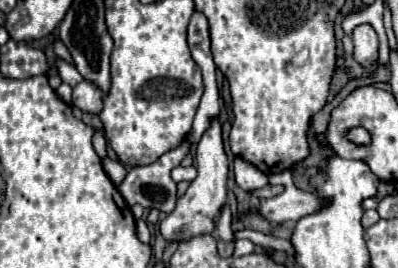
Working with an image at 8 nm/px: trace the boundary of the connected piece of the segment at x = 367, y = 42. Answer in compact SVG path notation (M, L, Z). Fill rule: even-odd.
M359 24L353 34L351 34L353 42L355 42L355 50L353 56L361 66L371 66L377 62L377 32L373 30L371 24Z

